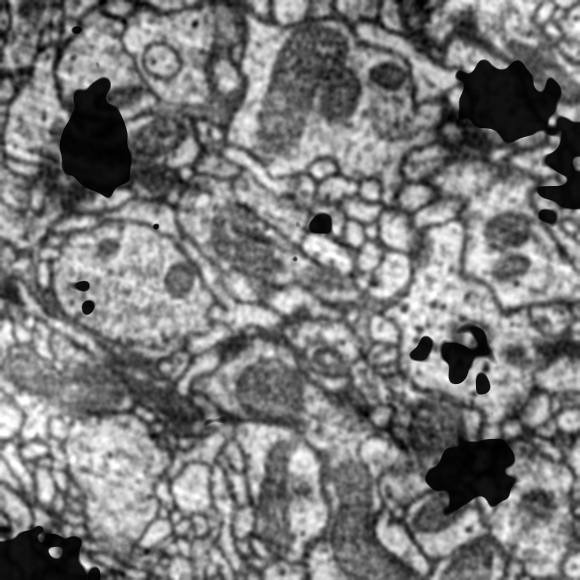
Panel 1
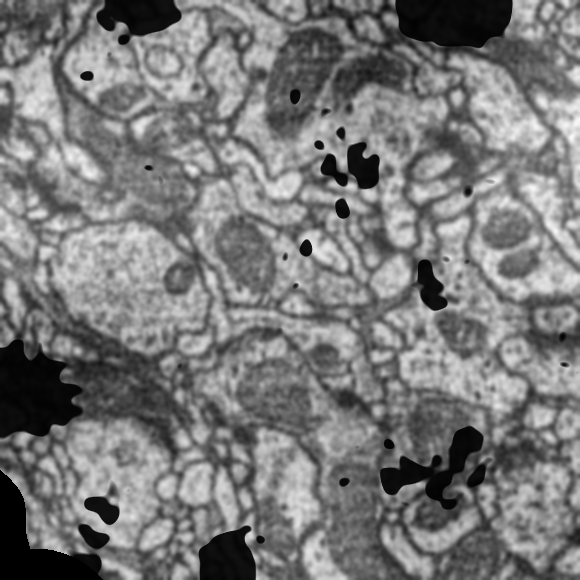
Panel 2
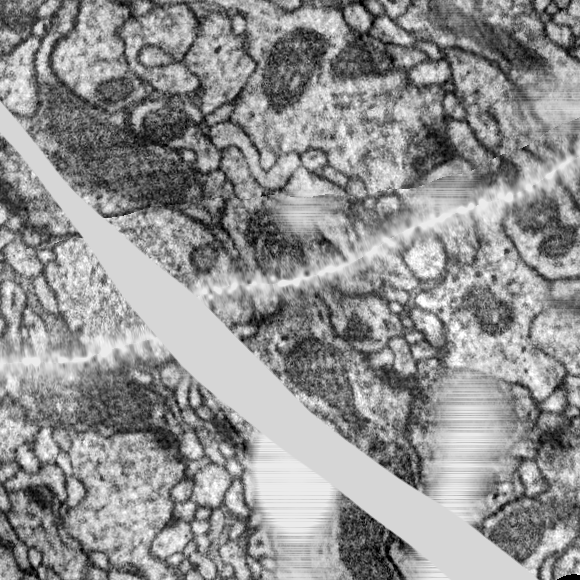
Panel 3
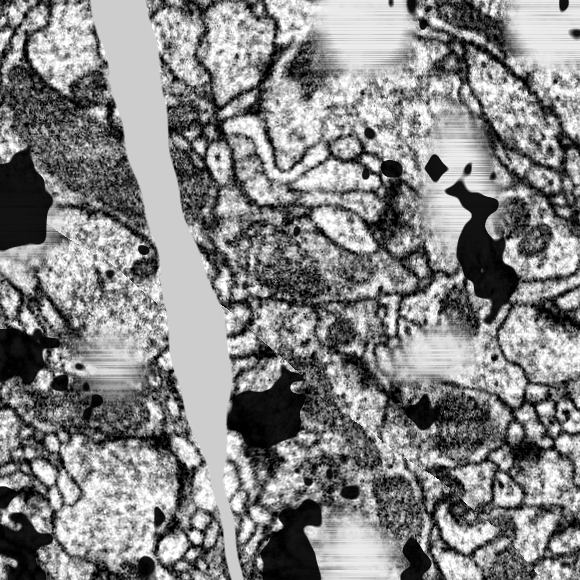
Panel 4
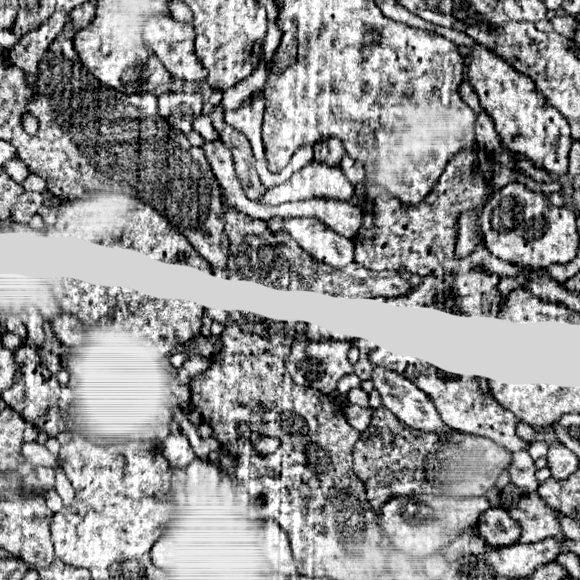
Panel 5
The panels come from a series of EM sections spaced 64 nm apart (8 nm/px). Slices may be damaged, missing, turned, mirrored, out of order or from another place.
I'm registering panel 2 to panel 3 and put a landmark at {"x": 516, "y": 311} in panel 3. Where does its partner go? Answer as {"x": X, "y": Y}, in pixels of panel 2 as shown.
{"x": 481, "y": 331}

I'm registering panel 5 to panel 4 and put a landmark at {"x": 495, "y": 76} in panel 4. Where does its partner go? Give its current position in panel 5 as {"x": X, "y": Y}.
{"x": 499, "y": 76}

